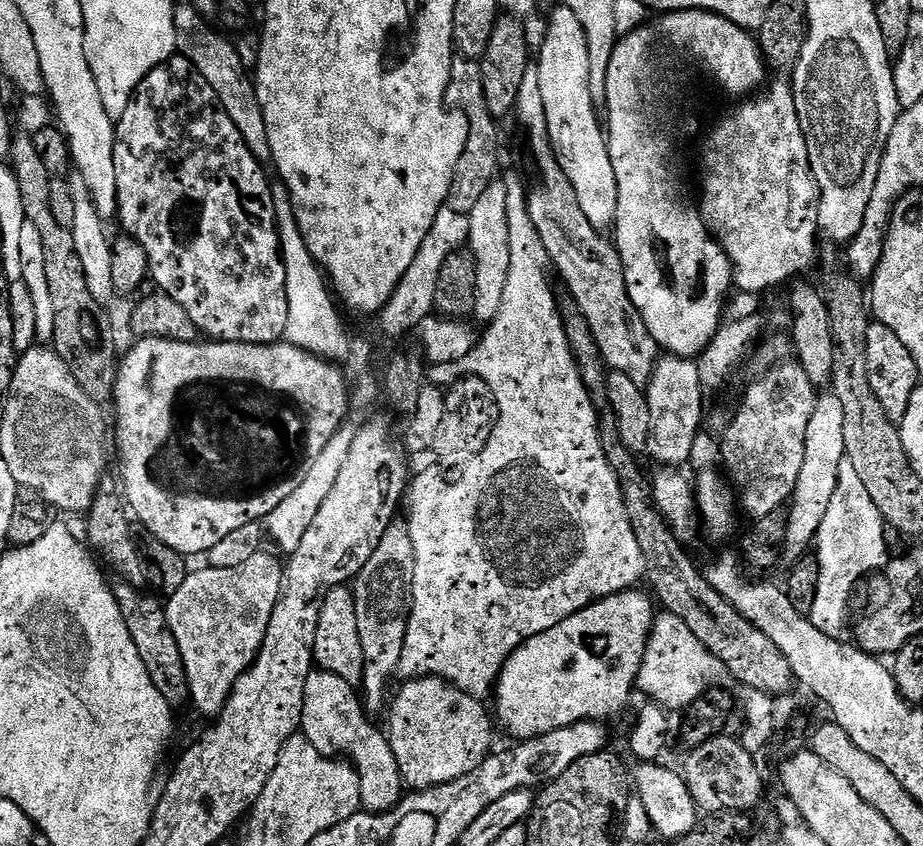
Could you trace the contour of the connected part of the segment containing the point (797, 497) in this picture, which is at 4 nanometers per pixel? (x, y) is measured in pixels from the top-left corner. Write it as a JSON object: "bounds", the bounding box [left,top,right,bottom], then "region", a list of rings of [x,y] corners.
{"bounds":[784,394,846,562],"region":[[[833,394],[821,395],[816,401],[814,414],[807,427],[805,444],[805,465],[798,476],[790,507],[787,509],[788,529],[784,543],[785,557],[792,562],[799,561],[807,548],[813,547],[819,527],[828,512],[833,511],[839,489],[839,467],[846,458],[846,437],[843,433],[842,402]]]}

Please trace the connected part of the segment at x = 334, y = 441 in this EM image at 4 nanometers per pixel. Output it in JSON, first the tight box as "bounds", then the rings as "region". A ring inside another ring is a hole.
{"bounds":[267,423,356,554],"region":[[[355,423],[341,424],[339,430],[334,434],[334,438],[330,438],[330,442],[326,442],[326,450],[322,450],[322,454],[318,454],[318,458],[312,462],[306,478],[302,478],[302,486],[298,486],[298,490],[294,490],[294,494],[290,494],[290,498],[286,498],[267,516],[267,535],[284,551],[284,554],[291,554],[294,550],[298,550],[306,530],[310,530],[314,518],[318,518],[318,510],[322,510],[322,502],[326,502],[326,498],[330,498],[330,490],[334,490],[334,482],[338,482],[342,462],[348,460],[350,446],[356,437],[356,430]]]}

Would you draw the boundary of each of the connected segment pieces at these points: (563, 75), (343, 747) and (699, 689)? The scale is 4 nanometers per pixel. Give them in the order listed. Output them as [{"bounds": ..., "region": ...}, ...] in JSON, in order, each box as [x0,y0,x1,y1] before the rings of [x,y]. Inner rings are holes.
[{"bounds":[535,6,618,230],"region":[[[557,6],[551,9],[549,16],[552,17],[548,20],[548,33],[540,44],[540,61],[535,65],[546,102],[548,138],[566,178],[570,178],[578,194],[578,204],[594,227],[608,230],[616,222],[618,178],[614,178],[614,162],[610,162],[601,117],[590,98],[590,50],[586,50],[586,30],[582,30],[582,22],[578,22],[574,10],[569,8]]]},{"bounds":[300,670,406,814],"region":[[[313,670],[308,676],[304,691],[304,709],[300,727],[302,735],[308,739],[310,746],[318,750],[318,754],[340,754],[345,752],[347,759],[360,775],[360,803],[368,814],[388,812],[400,800],[400,791],[406,785],[400,779],[398,762],[388,745],[388,737],[371,724],[357,689],[323,670]]]},{"bounds":[637,611,730,714],"region":[[[665,611],[659,613],[653,621],[646,654],[639,668],[637,691],[641,691],[645,699],[675,714],[681,708],[689,709],[689,704],[700,699],[708,690],[728,682],[730,677],[725,664],[705,649],[701,650],[700,645],[702,642],[698,642],[682,618]]]}]

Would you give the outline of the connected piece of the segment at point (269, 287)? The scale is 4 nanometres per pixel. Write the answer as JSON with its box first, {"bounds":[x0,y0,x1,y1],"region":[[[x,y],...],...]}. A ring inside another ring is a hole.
{"bounds":[114,54,289,344],"region":[[[173,54],[169,60],[165,60],[163,64],[154,69],[154,71],[145,78],[136,88],[136,92],[132,95],[132,101],[126,106],[126,114],[122,114],[120,120],[115,121],[116,125],[116,141],[114,142],[114,174],[118,182],[118,221],[125,233],[136,239],[142,246],[142,250],[146,250],[146,258],[148,259],[148,270],[150,273],[151,283],[156,283],[155,287],[159,291],[164,292],[170,298],[174,298],[174,302],[178,302],[178,306],[182,306],[182,310],[186,310],[186,314],[190,314],[190,318],[196,324],[197,329],[201,333],[204,332],[205,337],[211,338],[213,341],[219,342],[229,340],[235,344],[279,344],[285,339],[284,331],[286,330],[286,320],[289,317],[289,305],[287,302],[287,286],[286,286],[286,266],[283,262],[283,254],[280,251],[279,232],[276,229],[274,198],[271,197],[270,177],[264,173],[265,165],[261,161],[256,160],[254,154],[251,153],[250,147],[243,141],[242,134],[239,133],[238,126],[230,120],[230,116],[223,109],[222,102],[219,101],[219,95],[195,68],[195,66],[187,60],[184,55]]]}

